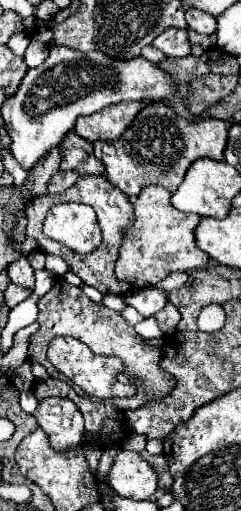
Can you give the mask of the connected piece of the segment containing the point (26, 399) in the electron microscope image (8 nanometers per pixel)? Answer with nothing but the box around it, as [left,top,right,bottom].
[20,390,38,414]

